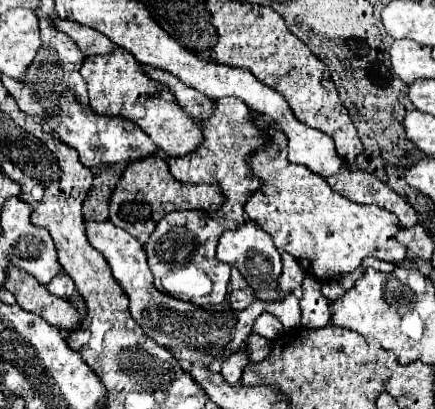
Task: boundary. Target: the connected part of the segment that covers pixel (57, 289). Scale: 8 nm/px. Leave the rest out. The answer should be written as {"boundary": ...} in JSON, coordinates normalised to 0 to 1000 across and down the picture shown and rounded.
{"boundary":[[[140,663],[126,682],[113,687],[108,707],[113,707],[122,721],[131,721],[131,726],[159,726],[159,721],[168,716],[168,707],[172,707],[172,692],[168,692],[168,682],[163,682],[149,663]]]}

